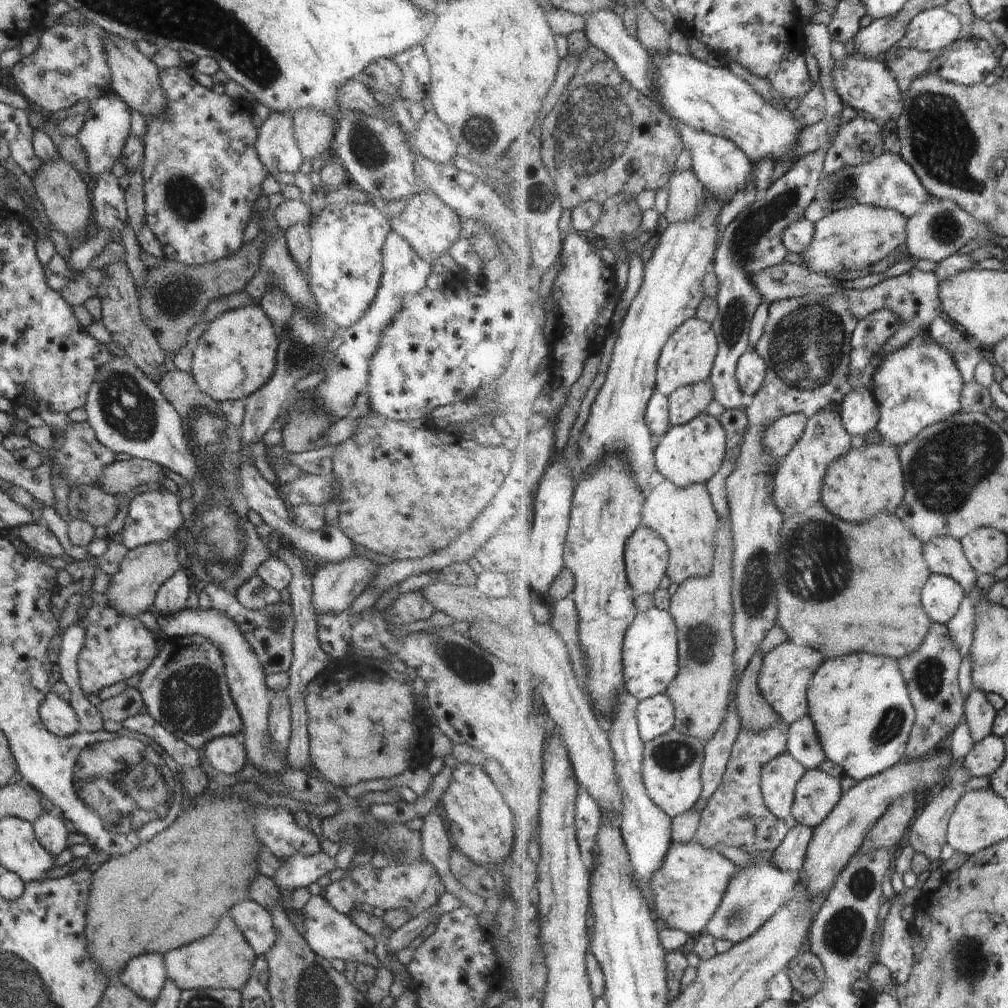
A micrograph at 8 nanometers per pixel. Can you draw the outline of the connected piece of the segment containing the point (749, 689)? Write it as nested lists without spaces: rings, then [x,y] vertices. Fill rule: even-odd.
[[[759,652],[752,659],[737,687],[737,705],[743,720],[744,729],[756,732],[768,730],[781,720],[781,714],[763,695],[759,683],[760,675],[766,663],[766,656]]]

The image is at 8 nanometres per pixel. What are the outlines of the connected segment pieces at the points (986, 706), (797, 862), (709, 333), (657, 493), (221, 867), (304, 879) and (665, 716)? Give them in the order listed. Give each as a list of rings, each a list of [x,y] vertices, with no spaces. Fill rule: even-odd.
[[[975,688],[967,701],[966,721],[973,730],[977,742],[988,738],[994,733],[995,722],[999,711],[988,700],[988,693]]]
[[[798,824],[776,850],[776,860],[799,877],[805,867],[814,835],[815,829],[811,826]]]
[[[697,316],[684,323],[664,347],[659,362],[657,390],[671,397],[681,388],[708,381],[712,376],[720,350],[719,333],[711,322]]]
[[[664,478],[649,497],[644,509],[642,526],[657,530],[671,548],[671,563],[667,576],[677,585],[694,577],[709,577],[715,568],[719,524],[721,523],[708,486],[696,483],[680,488]]]
[[[218,794],[200,796],[184,808],[170,828],[126,856],[110,857],[93,872],[87,910],[88,948],[92,948],[92,958],[104,964],[108,976],[118,974],[122,966],[138,954],[164,954],[212,934],[216,928],[216,916],[226,914],[236,902],[246,898],[248,886],[258,872],[258,852],[264,848],[254,826],[248,822],[250,814],[254,814],[252,808],[246,806],[244,812],[244,804],[234,794],[224,798]]]
[[[320,852],[315,855],[294,855],[279,860],[279,869],[273,877],[281,890],[291,892],[306,890],[318,878],[329,875],[337,868],[334,857]]]
[[[665,693],[639,701],[639,727],[647,743],[670,732],[677,723],[675,704],[671,696]]]

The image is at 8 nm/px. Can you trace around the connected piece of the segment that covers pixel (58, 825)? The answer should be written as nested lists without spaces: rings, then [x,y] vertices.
[[[46,812],[32,824],[36,838],[53,857],[68,848],[66,840],[69,832],[57,813]]]

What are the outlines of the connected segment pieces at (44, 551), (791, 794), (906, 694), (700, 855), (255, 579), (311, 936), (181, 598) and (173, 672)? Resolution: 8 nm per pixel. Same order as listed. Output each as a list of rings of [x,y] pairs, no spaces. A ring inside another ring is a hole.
[[[27,524],[20,525],[17,528],[19,538],[21,538],[31,550],[38,550],[43,556],[56,556],[64,555],[62,545],[56,536],[44,524]]]
[[[788,750],[763,770],[763,793],[767,805],[780,818],[793,816],[797,790],[808,769]]]
[[[856,653],[826,659],[811,680],[809,702],[810,716],[819,728],[828,758],[842,766],[844,773],[858,782],[875,777],[907,758],[908,743],[917,721],[918,709],[912,700],[901,662],[896,657]]]
[[[697,839],[674,841],[669,850],[667,861],[650,878],[656,900],[655,909],[661,917],[660,927],[685,930],[690,934],[705,934],[707,926],[723,903],[731,880],[739,875],[740,865],[722,856],[718,849],[708,848]]]
[[[256,574],[239,586],[235,595],[242,606],[252,610],[263,610],[263,606],[273,605],[281,600],[281,594],[262,582]]]
[[[311,895],[302,908],[305,914],[305,933],[302,936],[317,955],[324,957],[329,962],[334,958],[341,958],[345,963],[362,962],[362,964],[368,964],[368,966],[377,969],[381,968],[382,964],[374,953],[376,940],[358,928],[350,916],[339,913],[335,908],[332,908],[321,895]]]
[[[178,570],[158,587],[154,608],[159,615],[173,615],[180,609],[186,609],[188,592],[194,581],[187,571]]]
[[[198,635],[173,637],[170,643],[170,650],[164,656],[157,654],[136,686],[144,701],[144,711],[193,749],[204,750],[206,743],[222,735],[238,736],[242,719],[229,691],[218,647]]]

